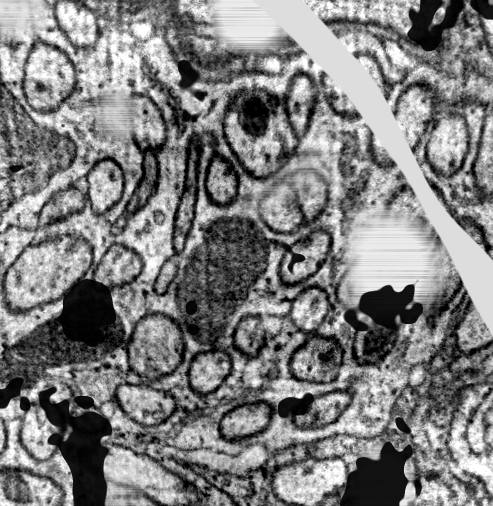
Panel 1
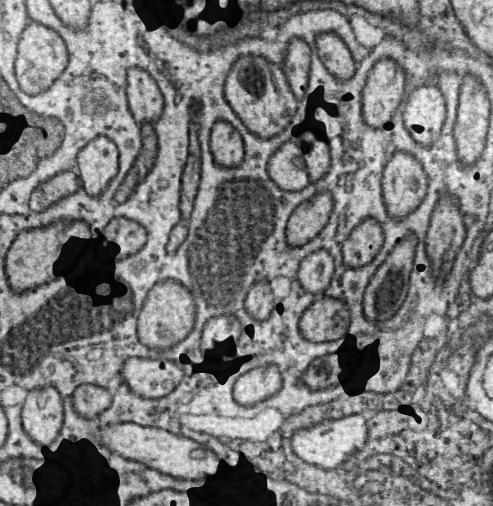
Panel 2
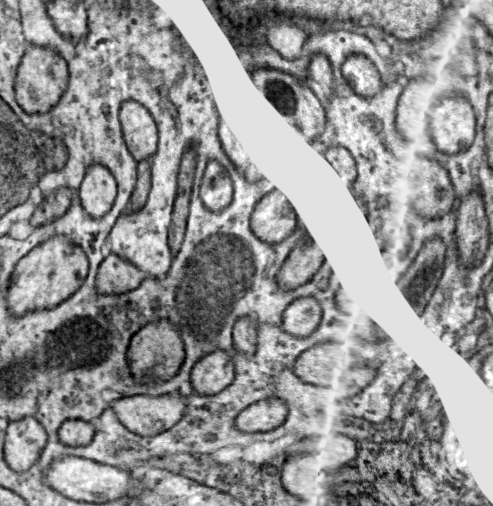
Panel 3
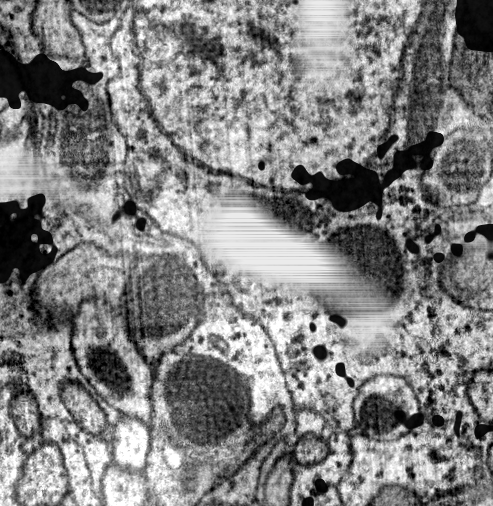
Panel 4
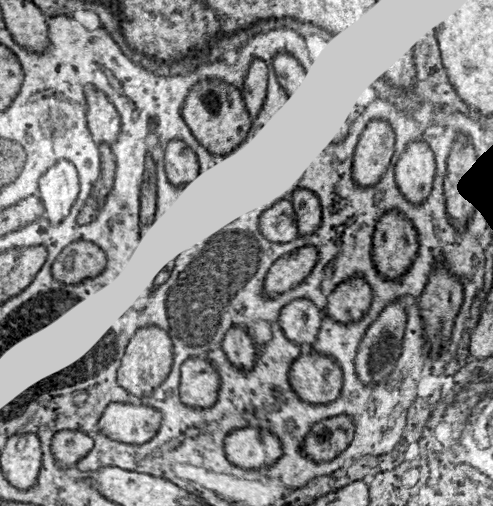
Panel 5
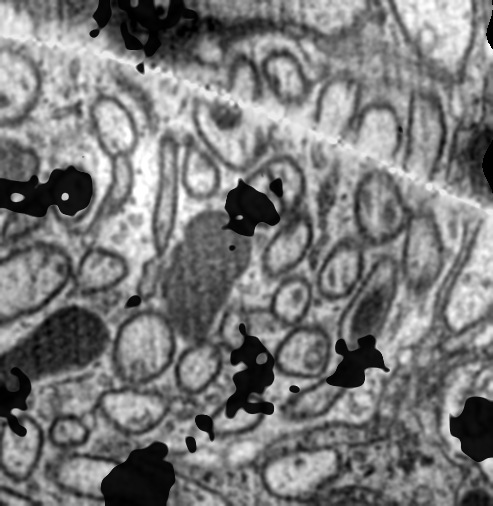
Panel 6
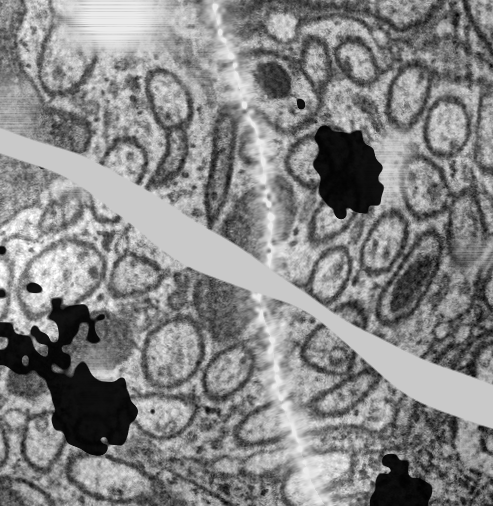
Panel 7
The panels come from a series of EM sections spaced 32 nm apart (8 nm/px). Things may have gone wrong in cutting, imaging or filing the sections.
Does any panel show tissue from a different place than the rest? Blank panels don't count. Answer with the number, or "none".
4

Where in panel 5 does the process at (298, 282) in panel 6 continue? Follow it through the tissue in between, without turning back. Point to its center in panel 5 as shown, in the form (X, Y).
(300, 321)

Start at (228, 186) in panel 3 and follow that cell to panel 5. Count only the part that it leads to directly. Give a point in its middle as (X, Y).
(181, 166)

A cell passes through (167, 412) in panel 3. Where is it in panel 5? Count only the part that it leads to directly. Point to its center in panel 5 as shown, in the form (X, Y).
(132, 424)

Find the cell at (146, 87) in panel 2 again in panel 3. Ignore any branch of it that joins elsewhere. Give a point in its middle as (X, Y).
(140, 133)

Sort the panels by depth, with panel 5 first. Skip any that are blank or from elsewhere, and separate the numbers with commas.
5, 2, 1, 6, 7, 3

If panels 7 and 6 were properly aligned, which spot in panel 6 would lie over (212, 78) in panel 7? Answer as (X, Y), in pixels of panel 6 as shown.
(154, 100)

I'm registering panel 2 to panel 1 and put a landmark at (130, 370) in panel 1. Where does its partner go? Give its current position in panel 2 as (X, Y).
(140, 339)

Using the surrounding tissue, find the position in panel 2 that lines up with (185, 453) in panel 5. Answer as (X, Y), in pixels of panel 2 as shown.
(199, 405)

